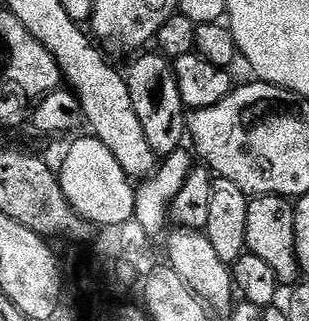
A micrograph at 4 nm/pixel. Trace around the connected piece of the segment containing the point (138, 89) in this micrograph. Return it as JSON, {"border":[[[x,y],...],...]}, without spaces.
{"border":[[[144,52],[128,69],[125,69],[129,99],[133,99],[133,111],[137,111],[137,119],[141,119],[141,127],[145,131],[145,139],[149,139],[149,147],[153,147],[156,158],[162,159],[170,153],[180,152],[179,145],[188,136],[188,110],[181,99],[181,91],[177,91],[175,67],[162,53]]]}

